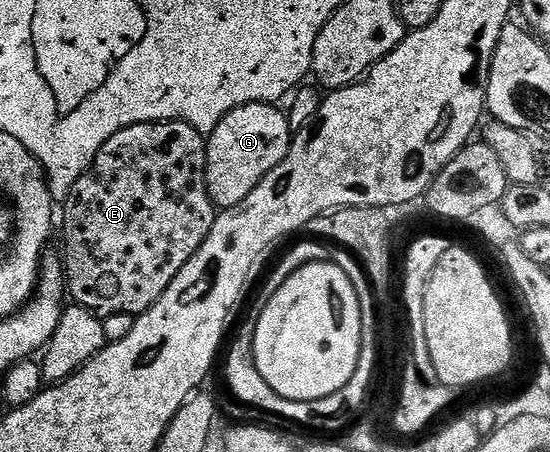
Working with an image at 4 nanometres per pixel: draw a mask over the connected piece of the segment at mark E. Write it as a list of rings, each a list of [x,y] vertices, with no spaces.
[[[162,120],[159,124],[129,126],[117,134],[113,134],[113,138],[109,138],[109,142],[105,142],[105,146],[101,146],[97,158],[87,167],[87,171],[81,174],[81,178],[73,186],[73,190],[67,195],[61,208],[61,220],[63,216],[61,259],[69,296],[75,299],[72,301],[78,307],[88,308],[90,312],[94,312],[100,318],[113,314],[129,314],[137,317],[142,312],[148,312],[157,302],[157,298],[161,298],[161,294],[165,294],[165,290],[169,290],[169,286],[173,282],[173,278],[177,278],[181,266],[185,266],[185,262],[189,262],[189,258],[193,258],[193,254],[197,254],[197,250],[201,250],[201,242],[205,242],[205,238],[209,238],[209,230],[213,230],[216,215],[216,206],[211,201],[211,195],[207,189],[207,142],[204,133],[198,132],[183,120]]]

